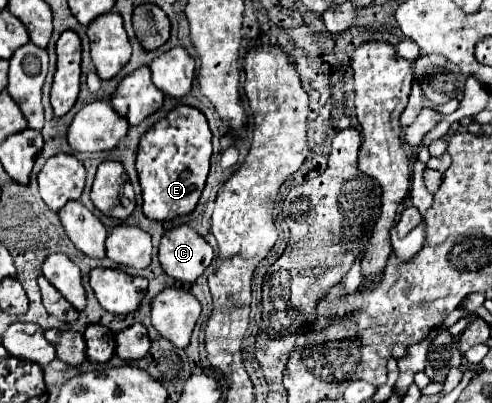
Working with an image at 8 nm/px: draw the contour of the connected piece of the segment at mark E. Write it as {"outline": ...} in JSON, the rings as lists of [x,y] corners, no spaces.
{"outline":[[[177,105],[159,119],[139,141],[137,173],[143,189],[143,213],[155,221],[187,215],[195,209],[211,159],[211,129],[205,115],[189,105]]]}

